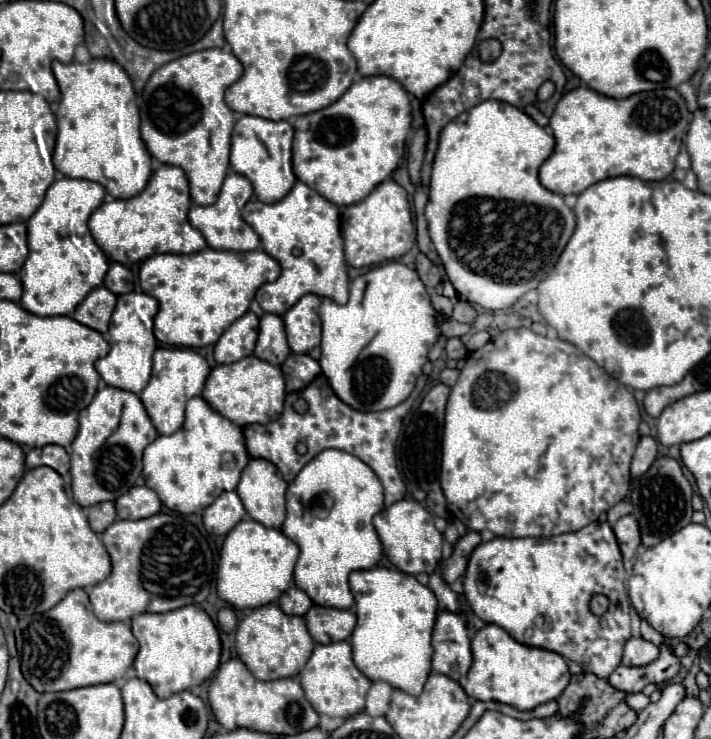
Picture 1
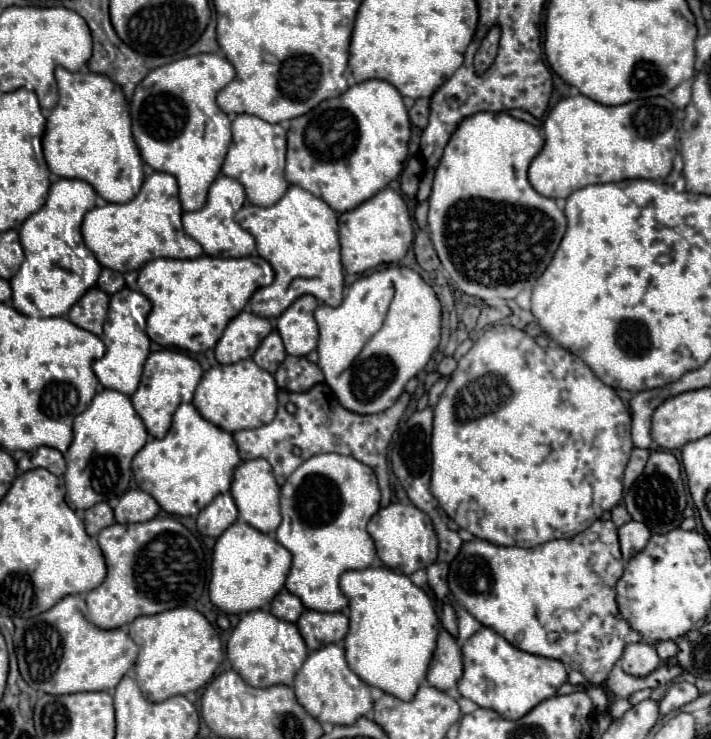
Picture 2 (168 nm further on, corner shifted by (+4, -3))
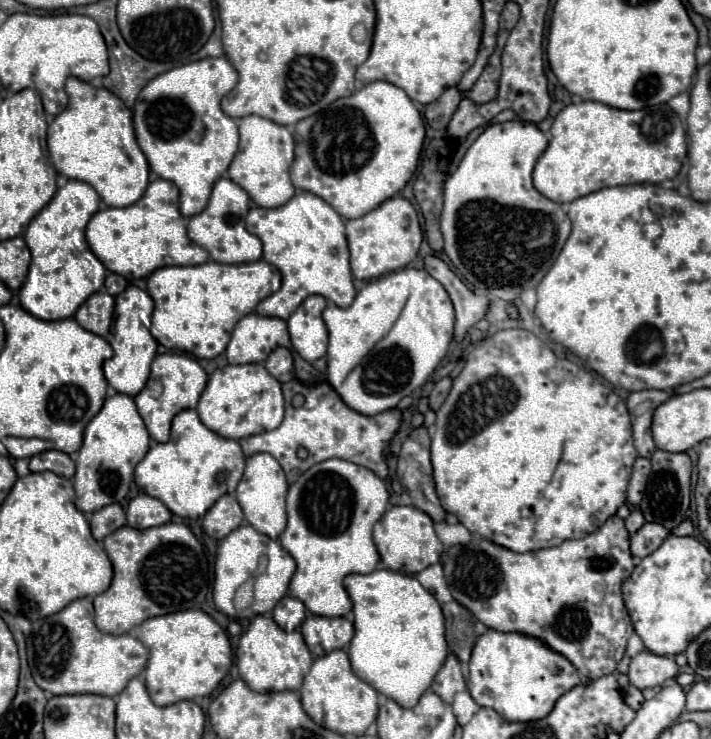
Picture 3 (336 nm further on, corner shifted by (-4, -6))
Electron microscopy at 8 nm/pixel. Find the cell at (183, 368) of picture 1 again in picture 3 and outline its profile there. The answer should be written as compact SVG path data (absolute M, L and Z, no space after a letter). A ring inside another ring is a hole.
M164 353L164 355L156 355L156 359L152 361L152 369L150 369L150 381L148 385L134 397L134 403L138 407L140 417L144 419L148 433L154 441L158 443L166 443L170 439L170 423L172 417L182 411L182 409L194 409L200 393L204 391L208 381L206 371L198 365L198 361L194 357L188 355L180 355L180 353ZM160 389L160 395L152 395L150 391Z

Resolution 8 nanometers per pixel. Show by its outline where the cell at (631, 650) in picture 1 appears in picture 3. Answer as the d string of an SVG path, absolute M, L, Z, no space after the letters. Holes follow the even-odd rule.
M642 651L636 657L632 657L628 679L630 679L630 685L634 685L636 689L660 687L668 679L674 679L678 671L680 669L674 657L660 657L650 651Z

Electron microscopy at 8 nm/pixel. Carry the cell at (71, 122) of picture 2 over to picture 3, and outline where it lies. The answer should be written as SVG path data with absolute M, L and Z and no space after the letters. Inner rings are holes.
M76 77L66 81L66 93L70 97L66 111L48 127L48 151L54 169L68 179L92 185L108 207L136 203L148 187L150 169L134 137L130 109L108 89L94 89Z

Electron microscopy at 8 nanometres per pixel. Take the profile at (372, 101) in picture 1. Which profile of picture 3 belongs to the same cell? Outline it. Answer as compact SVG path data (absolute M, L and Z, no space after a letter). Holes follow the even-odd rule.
M374 81L362 89L366 97L360 97L364 91L356 91L358 99L338 99L318 115L298 121L294 131L294 187L322 197L342 219L358 219L402 191L418 167L426 135L420 111L400 87Z

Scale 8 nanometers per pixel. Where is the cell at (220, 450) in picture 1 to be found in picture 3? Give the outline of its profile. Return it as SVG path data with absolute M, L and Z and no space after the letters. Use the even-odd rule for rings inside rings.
M194 409L180 411L172 419L168 443L154 443L134 469L134 483L140 493L160 499L174 515L184 519L202 517L222 495L232 495L242 479L246 457L240 443L210 431Z

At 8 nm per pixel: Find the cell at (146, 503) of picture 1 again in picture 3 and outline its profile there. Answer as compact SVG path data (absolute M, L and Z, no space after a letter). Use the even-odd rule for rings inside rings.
M138 495L130 501L128 509L126 509L126 517L128 517L128 525L134 529L150 529L150 527L158 527L164 525L172 519L172 513L168 511L168 507L148 495Z

